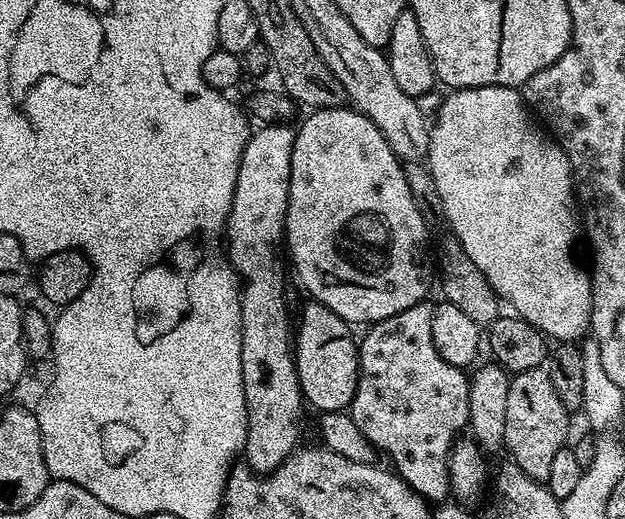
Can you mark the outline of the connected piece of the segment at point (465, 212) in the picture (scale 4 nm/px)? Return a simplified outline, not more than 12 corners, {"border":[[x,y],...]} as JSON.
{"border":[[461,87],[426,166],[466,256],[552,341],[592,325],[568,154]]}

